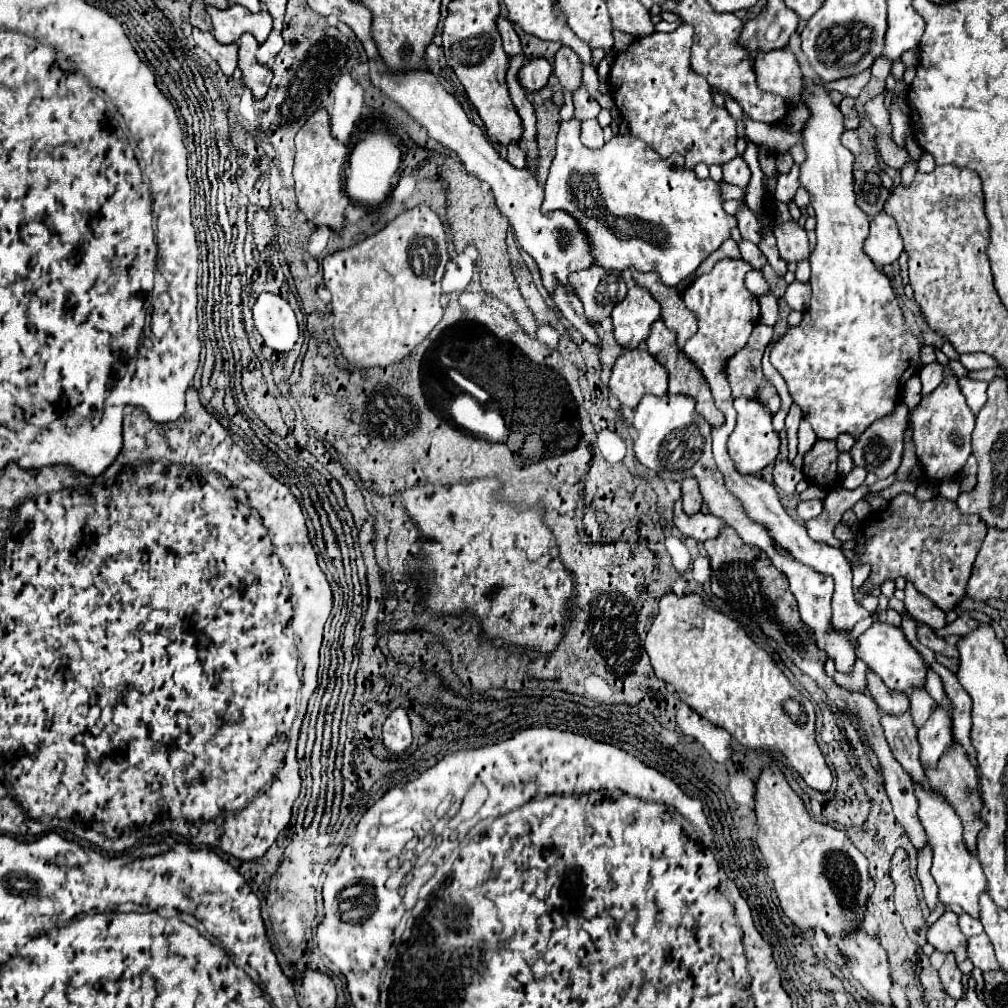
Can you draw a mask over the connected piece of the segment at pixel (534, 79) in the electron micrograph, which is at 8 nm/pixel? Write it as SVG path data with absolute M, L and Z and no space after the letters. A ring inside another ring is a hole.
M533 58L525 62L517 74L519 84L523 86L525 92L541 90L547 84L549 76L551 76L551 64L545 58Z

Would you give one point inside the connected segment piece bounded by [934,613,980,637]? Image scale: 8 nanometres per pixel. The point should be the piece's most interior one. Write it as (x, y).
(964, 623)

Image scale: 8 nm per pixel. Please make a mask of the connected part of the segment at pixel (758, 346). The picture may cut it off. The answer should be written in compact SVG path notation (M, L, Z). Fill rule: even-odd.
M757 324L745 344L737 354L733 354L725 362L725 376L731 386L733 398L745 396L769 406L771 414L777 414L781 406L781 398L775 386L763 376L761 358L767 344L773 338L773 328L765 324Z

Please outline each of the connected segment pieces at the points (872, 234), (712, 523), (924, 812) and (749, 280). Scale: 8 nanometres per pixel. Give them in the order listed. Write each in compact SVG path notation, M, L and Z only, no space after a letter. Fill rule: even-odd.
M879 212L877 216L869 218L869 224L869 236L865 240L867 256L875 266L893 264L903 252L903 240L899 236L895 220L889 214Z
M681 500L675 502L675 526L681 530L681 534L697 540L697 542L705 542L709 538L715 538L719 534L719 528L723 526L723 520L717 520L711 514L697 514L697 516L685 516L685 512L681 510Z
M915 784L915 794L919 798L919 820L927 832L929 844L933 846L931 876L935 878L939 886L939 900L945 906L959 904L971 918L979 918L979 910L981 910L979 896L987 888L987 880L985 880L979 860L973 854L969 854L963 844L963 838L961 838L963 826L961 826L959 816L953 812L949 802L941 794L931 796L925 790L921 790L919 784Z
M749 270L747 272L747 276L745 276L745 288L749 292L753 292L755 296L761 296L761 294L765 294L769 290L769 286L763 280L763 274L759 270Z

